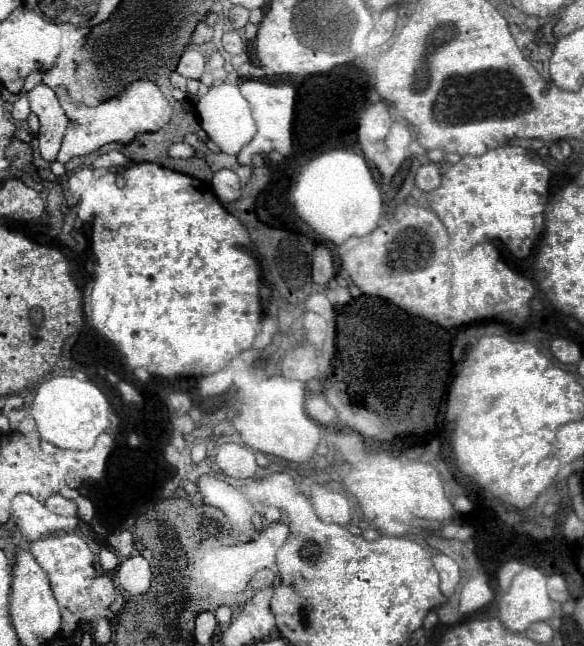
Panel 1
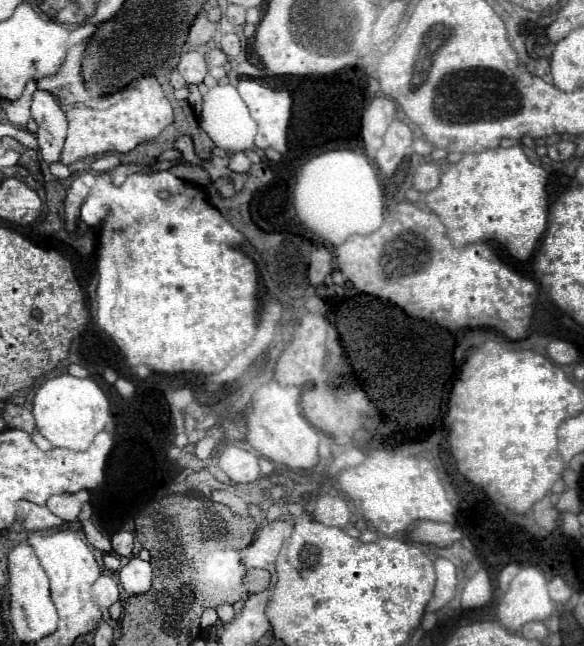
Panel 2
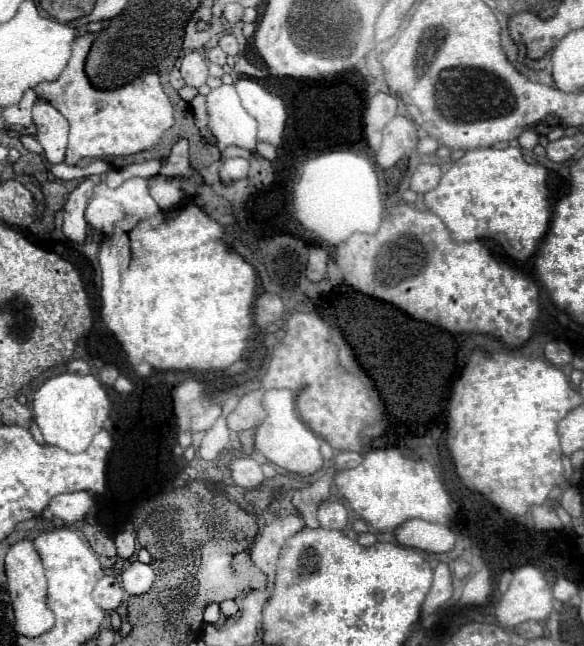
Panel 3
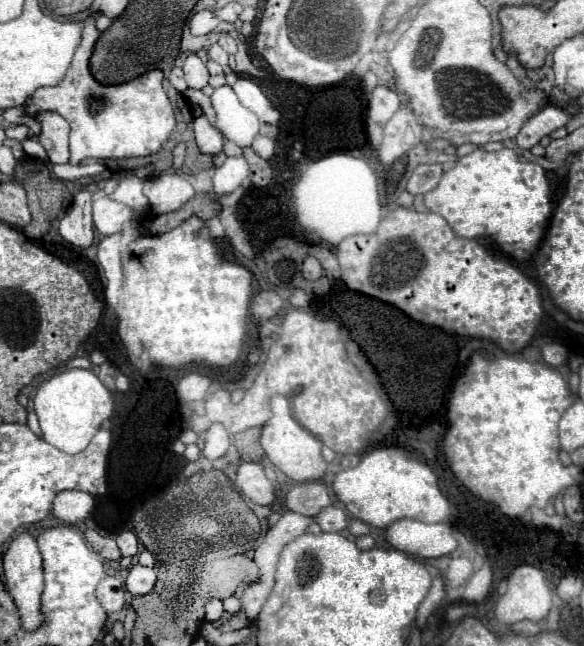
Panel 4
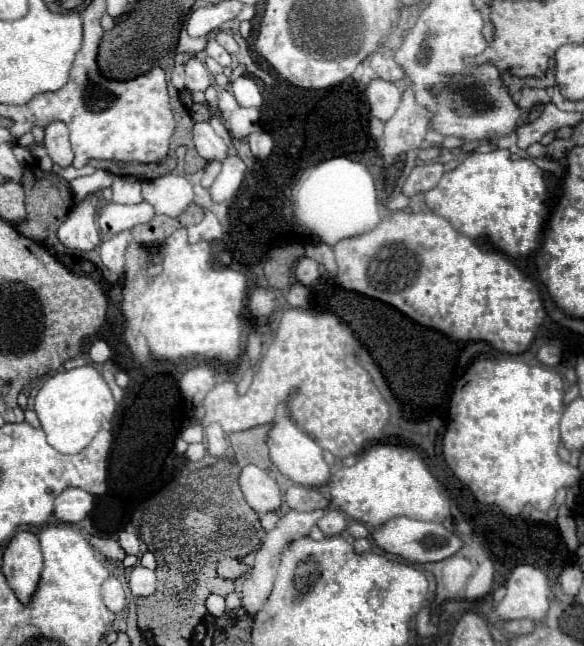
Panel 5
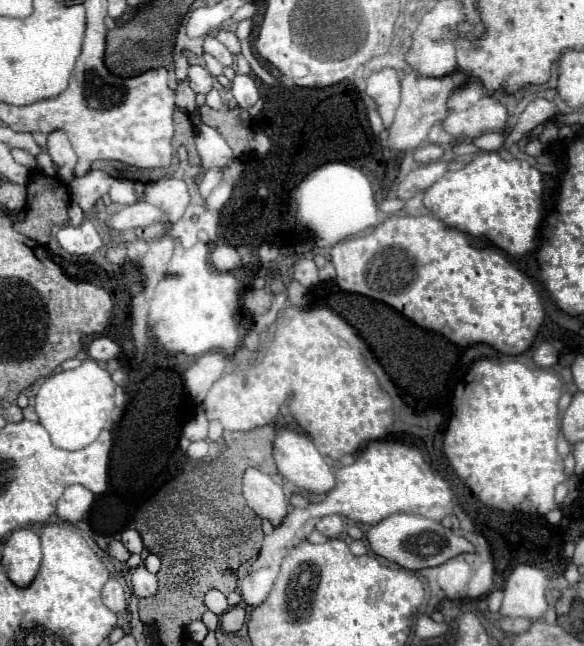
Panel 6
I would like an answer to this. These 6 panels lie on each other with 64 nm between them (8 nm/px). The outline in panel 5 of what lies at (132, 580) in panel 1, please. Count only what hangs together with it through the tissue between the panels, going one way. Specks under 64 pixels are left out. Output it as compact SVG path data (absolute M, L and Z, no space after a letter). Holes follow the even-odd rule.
M136 564L130 572L130 590L132 596L150 596L156 590L156 574L140 564Z

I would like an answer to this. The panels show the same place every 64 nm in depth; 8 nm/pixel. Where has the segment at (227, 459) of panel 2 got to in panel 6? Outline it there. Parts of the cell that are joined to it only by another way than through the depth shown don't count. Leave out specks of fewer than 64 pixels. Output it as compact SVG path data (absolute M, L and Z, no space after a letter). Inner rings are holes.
M248 468L244 472L244 498L248 506L260 516L272 522L272 526L280 526L288 518L288 496L282 486L278 486L272 476Z

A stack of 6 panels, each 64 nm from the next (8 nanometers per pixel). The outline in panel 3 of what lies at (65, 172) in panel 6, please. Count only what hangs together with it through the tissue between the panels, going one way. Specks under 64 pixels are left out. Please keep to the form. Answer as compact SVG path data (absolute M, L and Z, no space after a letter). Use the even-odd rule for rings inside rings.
M36 100L32 116L38 128L36 138L44 148L46 160L50 164L64 162L68 146L68 120L56 108L52 108L48 102L42 100Z

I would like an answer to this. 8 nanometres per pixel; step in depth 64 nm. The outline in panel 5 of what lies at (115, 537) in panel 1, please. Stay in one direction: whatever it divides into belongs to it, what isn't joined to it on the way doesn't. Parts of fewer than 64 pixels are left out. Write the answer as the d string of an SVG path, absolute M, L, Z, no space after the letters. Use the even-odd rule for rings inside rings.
M122 530L118 542L126 550L126 554L138 554L140 552L140 538L132 530Z

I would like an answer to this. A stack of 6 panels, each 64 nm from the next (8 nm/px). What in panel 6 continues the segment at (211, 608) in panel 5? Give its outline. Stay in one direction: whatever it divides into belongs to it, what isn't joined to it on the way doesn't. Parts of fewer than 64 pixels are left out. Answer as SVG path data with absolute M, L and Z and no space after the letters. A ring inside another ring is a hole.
M210 590L206 594L206 600L204 602L206 602L208 610L212 610L218 616L222 616L228 610L228 600L226 600L226 596L220 590Z

